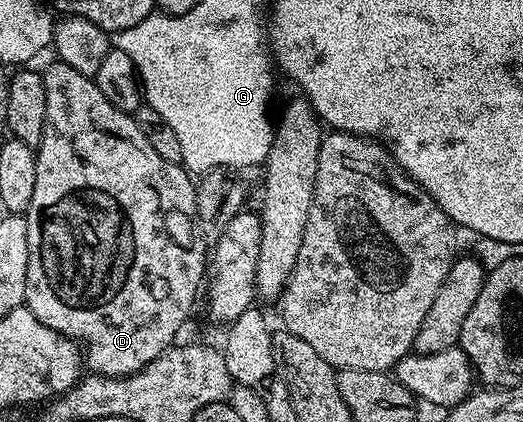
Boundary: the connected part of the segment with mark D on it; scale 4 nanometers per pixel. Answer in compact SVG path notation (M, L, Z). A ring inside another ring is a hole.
M54 61L50 68L42 71L42 80L48 109L44 117L44 137L36 149L36 186L32 193L32 205L24 213L28 225L28 277L24 306L34 314L36 321L81 344L84 348L84 367L87 372L119 379L144 369L170 350L177 340L174 338L177 337L178 330L185 325L186 318L194 307L198 286L201 283L203 286L204 276L208 271L208 244L202 238L202 230L198 224L196 183L185 167L172 161L164 161L164 157L160 157L160 153L156 153L156 149L148 145L148 137L140 133L140 125L133 114L121 111L112 101L108 101L108 97L100 93L91 76L76 73L72 65Z

